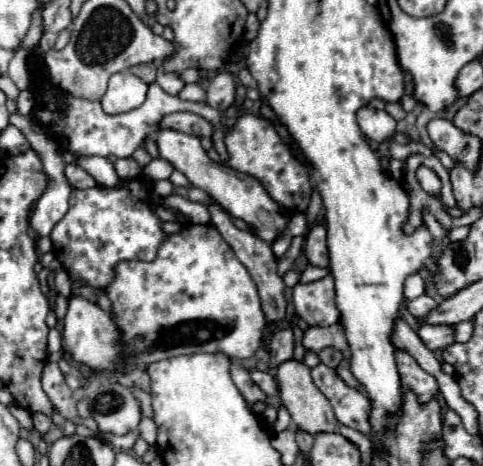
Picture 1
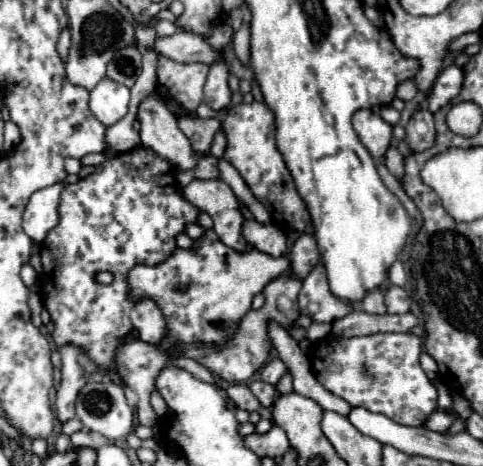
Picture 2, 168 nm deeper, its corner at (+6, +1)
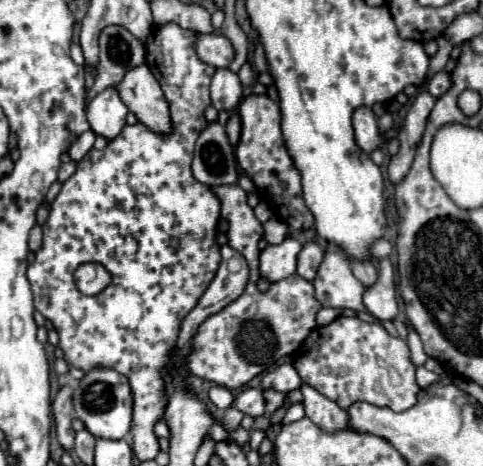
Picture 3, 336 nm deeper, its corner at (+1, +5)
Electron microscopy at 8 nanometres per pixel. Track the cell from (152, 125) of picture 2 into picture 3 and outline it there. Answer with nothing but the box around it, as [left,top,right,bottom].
[114,64,170,134]

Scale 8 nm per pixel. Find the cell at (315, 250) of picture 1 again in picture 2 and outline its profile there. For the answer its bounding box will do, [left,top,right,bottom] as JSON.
[291,234,321,280]

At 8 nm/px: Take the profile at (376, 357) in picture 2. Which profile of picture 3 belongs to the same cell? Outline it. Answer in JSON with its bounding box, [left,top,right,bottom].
[294,316,420,412]

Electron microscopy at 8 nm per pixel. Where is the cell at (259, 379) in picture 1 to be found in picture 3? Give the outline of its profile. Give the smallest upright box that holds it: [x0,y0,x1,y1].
[264,390,284,412]

